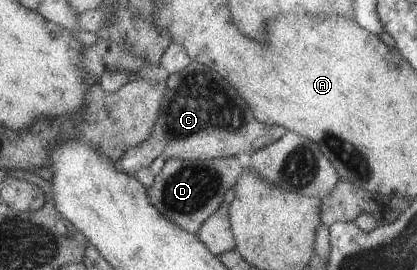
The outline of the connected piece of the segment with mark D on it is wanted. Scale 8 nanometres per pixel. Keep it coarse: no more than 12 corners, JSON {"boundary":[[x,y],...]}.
{"boundary":[[235,156],[167,158],[146,193],[196,235],[241,171]]}

